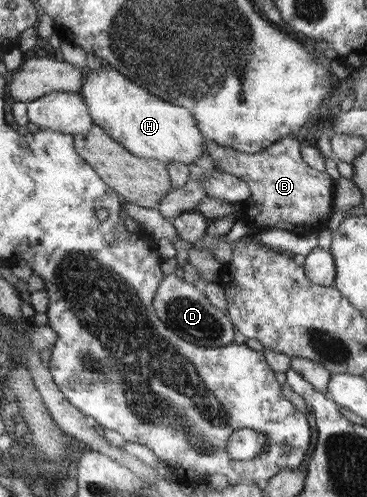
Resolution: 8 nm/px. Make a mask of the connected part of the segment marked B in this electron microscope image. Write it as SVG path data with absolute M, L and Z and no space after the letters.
M287 136L270 145L270 148L260 153L241 153L214 142L207 142L210 158L218 162L220 170L230 175L235 175L245 181L251 189L250 197L244 201L243 209L238 213L250 223L252 229L282 229L298 236L306 236L312 233L320 234L326 230L328 217L332 213L332 189L334 181L329 173L318 172L309 163L305 162L304 155L301 154L300 142L293 136Z

